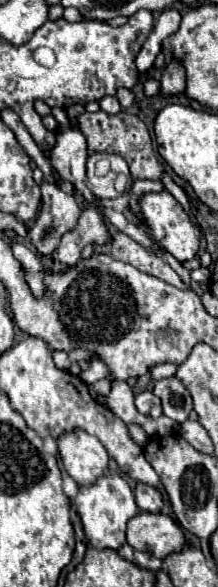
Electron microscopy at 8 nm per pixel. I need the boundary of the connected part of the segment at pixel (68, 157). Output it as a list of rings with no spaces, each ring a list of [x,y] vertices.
[[[53,108],[57,120],[55,146],[51,150],[51,164],[59,176],[71,182],[87,202],[95,202],[93,192],[85,184],[85,160],[87,160],[87,138],[79,126],[73,126],[65,108]]]

